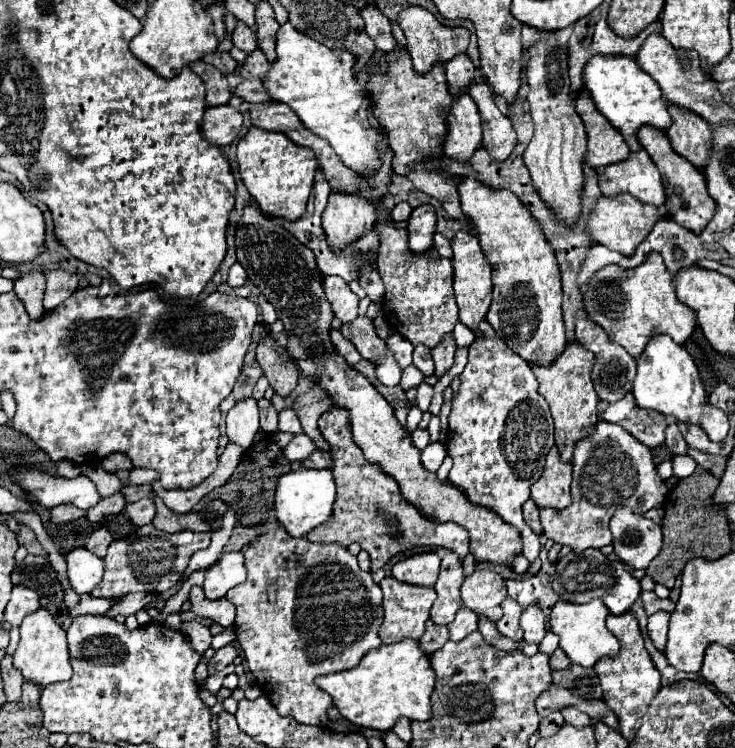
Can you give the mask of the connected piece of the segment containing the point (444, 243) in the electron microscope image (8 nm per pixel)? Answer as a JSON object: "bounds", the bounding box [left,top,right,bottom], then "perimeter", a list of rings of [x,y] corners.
{"bounds":[435,233,453,259],"perimeter":[[[435,233],[435,249],[437,249],[437,253],[439,253],[441,257],[447,257],[447,259],[453,257],[451,243],[449,243],[449,239],[445,239],[441,233]]]}

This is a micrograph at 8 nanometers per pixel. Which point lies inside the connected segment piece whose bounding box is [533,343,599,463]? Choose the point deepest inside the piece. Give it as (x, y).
(566, 385)

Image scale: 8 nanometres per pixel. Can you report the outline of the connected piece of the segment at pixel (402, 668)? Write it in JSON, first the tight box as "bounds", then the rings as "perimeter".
{"bounds":[315,639,435,731],"perimeter":[[[405,639],[371,649],[361,659],[361,663],[349,671],[319,675],[315,685],[333,697],[339,713],[353,725],[389,731],[399,717],[415,721],[427,721],[431,717],[431,693],[435,687],[435,675],[429,657],[419,649],[419,643],[415,639]]]}

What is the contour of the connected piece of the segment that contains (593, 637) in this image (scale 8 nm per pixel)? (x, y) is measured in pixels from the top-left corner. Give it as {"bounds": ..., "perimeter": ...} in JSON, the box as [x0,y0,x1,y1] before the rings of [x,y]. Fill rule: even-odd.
{"bounds":[551,599,619,667],"perimeter":[[[593,599],[583,605],[567,603],[567,601],[557,601],[553,611],[551,611],[551,631],[559,635],[559,647],[567,653],[571,663],[577,663],[581,667],[593,667],[601,657],[611,657],[617,655],[619,651],[619,641],[615,635],[605,627],[605,617],[609,615],[609,609],[601,599]]]}

